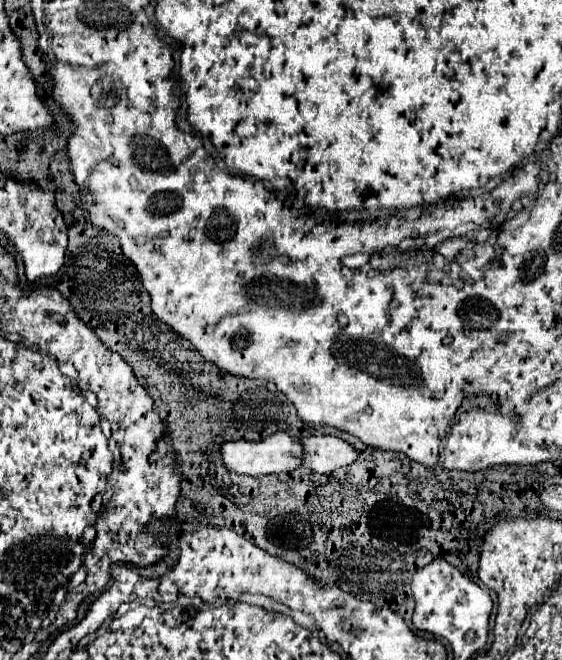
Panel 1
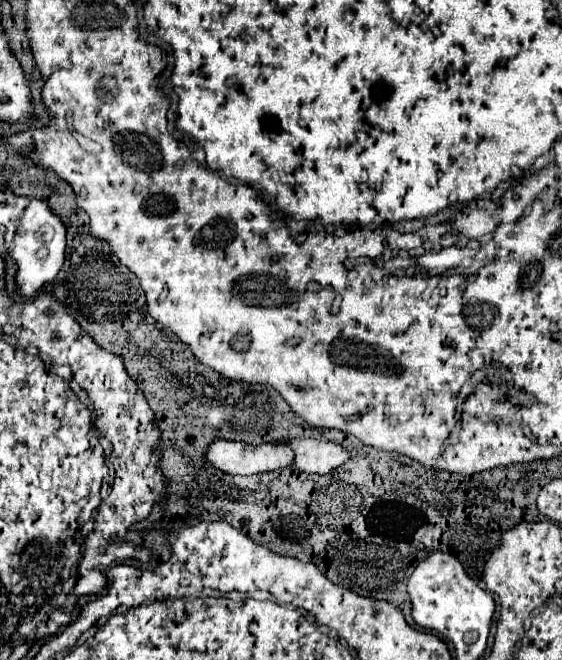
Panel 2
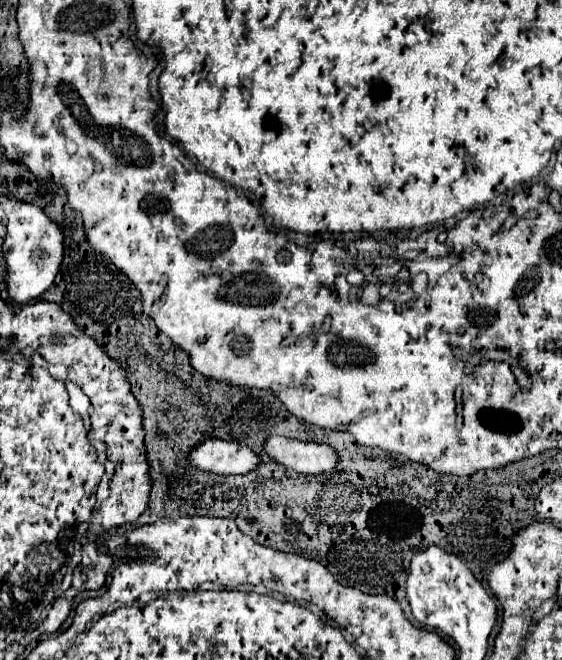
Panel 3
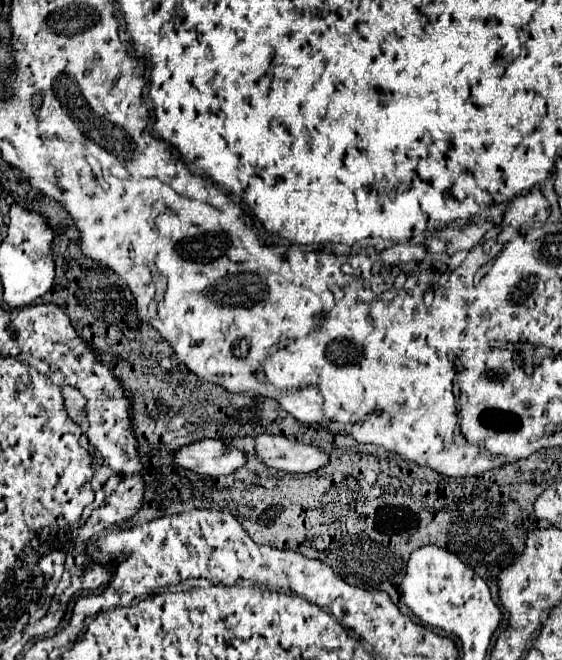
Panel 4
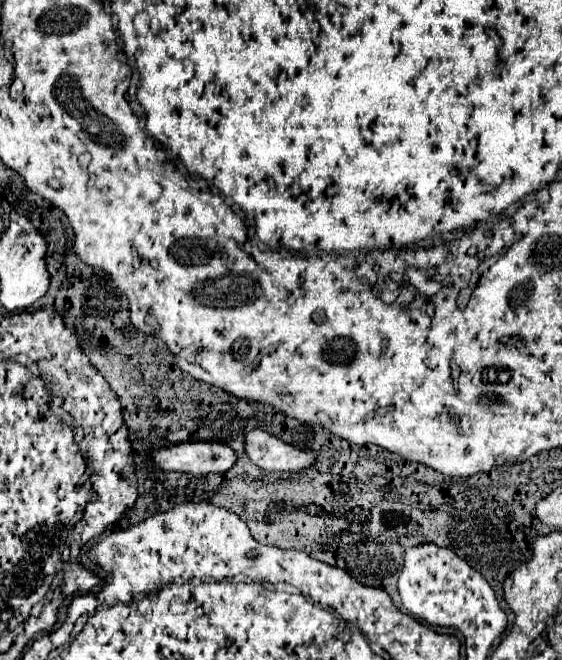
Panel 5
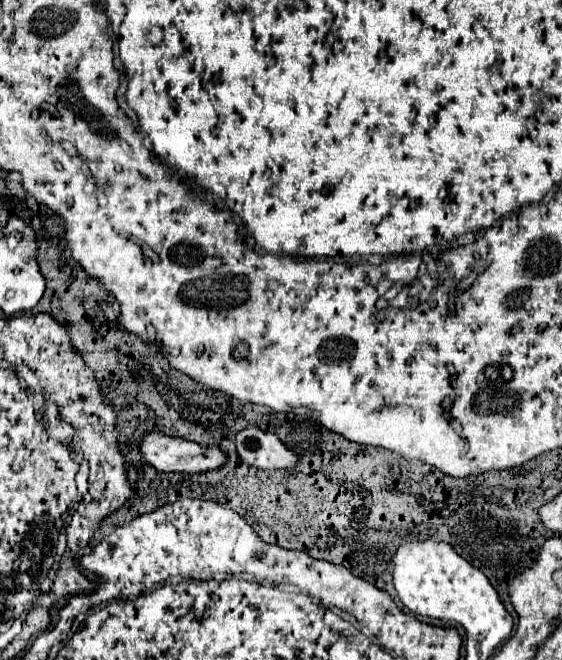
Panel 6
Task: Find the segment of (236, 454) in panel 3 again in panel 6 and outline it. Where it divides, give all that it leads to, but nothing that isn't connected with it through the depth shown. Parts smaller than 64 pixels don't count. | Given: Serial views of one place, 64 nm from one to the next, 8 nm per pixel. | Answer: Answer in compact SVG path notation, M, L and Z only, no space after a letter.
M156 432L142 440L140 450L144 460L160 472L200 474L206 470L218 470L226 464L226 454L218 446L210 448Z

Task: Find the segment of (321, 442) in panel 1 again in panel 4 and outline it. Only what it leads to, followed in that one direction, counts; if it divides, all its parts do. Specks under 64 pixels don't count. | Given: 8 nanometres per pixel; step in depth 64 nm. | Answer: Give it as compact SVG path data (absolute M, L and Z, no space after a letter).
M262 434L256 438L256 454L268 468L284 472L316 472L330 462L330 456L318 446L290 442L284 436Z

